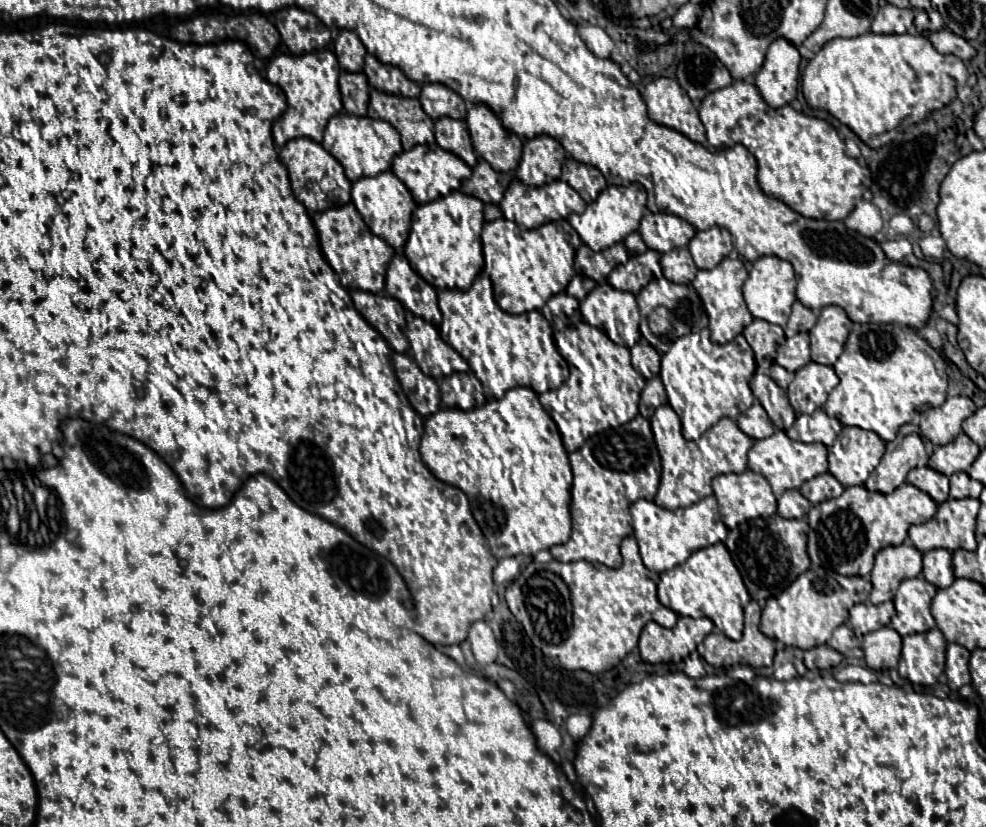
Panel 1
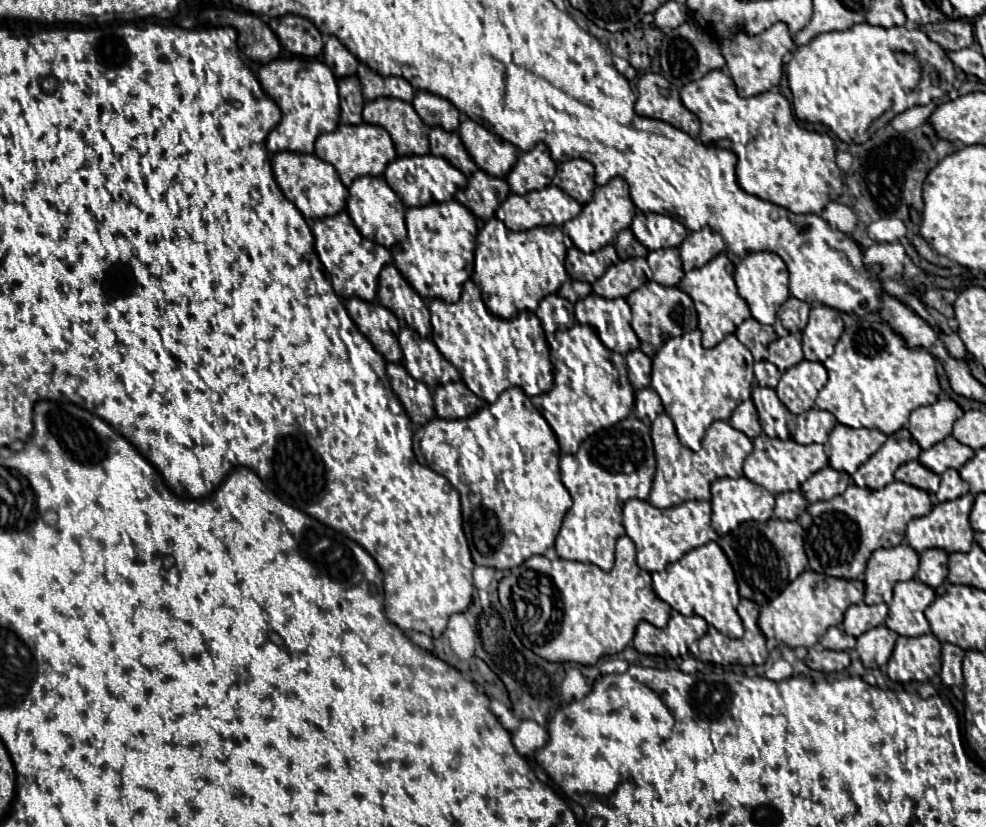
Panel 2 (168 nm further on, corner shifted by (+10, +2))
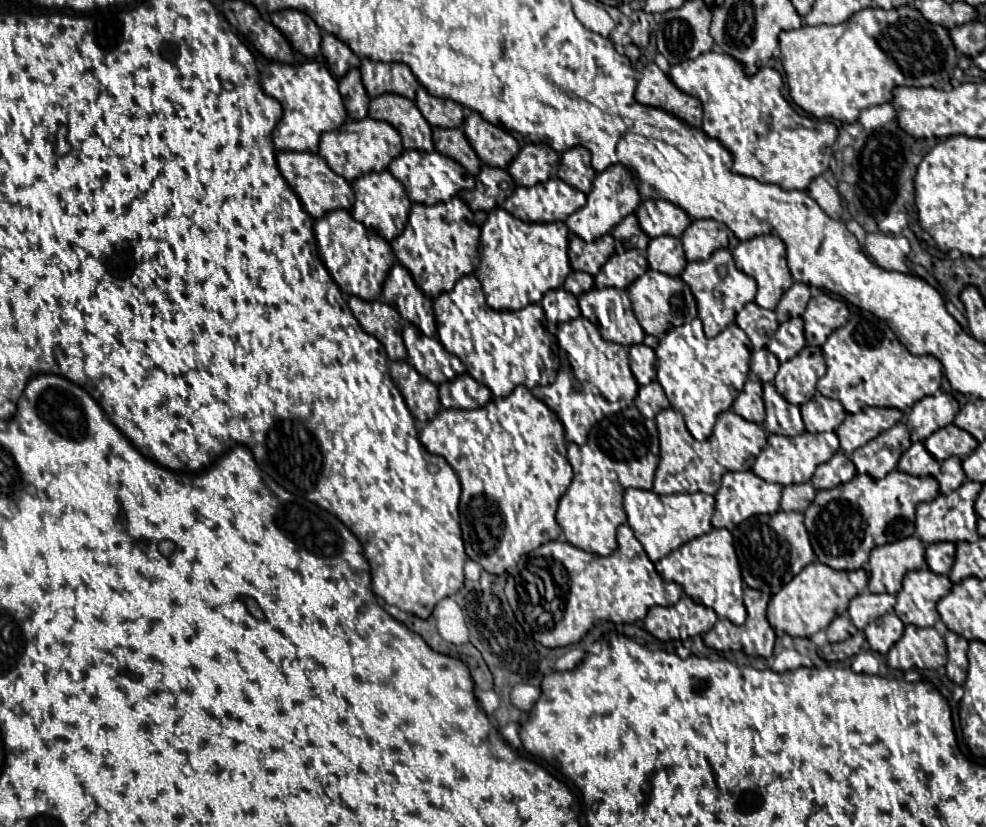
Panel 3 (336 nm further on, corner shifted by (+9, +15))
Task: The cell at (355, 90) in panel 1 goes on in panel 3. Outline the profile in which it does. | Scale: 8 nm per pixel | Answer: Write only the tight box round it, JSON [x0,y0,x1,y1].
[340,69,370,119]

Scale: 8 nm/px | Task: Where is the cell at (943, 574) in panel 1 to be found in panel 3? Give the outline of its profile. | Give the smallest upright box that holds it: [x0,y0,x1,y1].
[926,541,954,575]

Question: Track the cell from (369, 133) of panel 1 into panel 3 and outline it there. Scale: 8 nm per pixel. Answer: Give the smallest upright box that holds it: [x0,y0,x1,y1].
[320,117,402,181]

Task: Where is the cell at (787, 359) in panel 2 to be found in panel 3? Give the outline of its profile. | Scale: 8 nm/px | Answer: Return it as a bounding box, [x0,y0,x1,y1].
[768,317,804,363]

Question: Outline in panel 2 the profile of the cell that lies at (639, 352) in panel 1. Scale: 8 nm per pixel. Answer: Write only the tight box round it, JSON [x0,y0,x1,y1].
[625,350,651,390]

